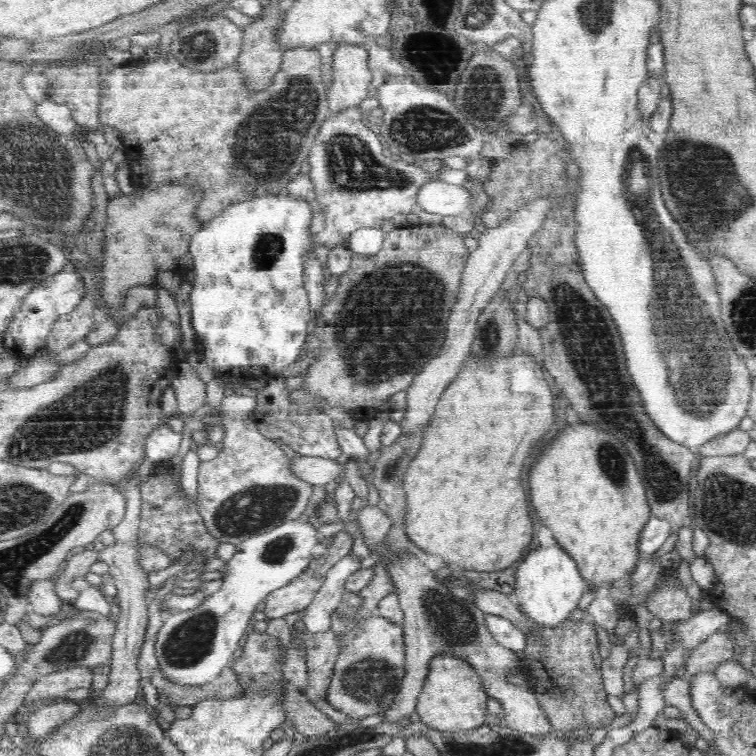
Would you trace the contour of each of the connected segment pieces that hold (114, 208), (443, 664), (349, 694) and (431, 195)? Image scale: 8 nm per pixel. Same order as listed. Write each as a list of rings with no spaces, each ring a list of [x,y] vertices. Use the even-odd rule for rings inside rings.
[[[166,182],[151,190],[138,190],[132,196],[109,200],[106,252],[102,252],[103,291],[100,298],[106,303],[105,307],[118,312],[127,304],[130,289],[140,284],[155,285],[158,270],[174,270],[180,274],[180,270],[192,268],[190,236],[202,228],[200,221],[194,217],[194,208],[198,206],[200,198],[202,196],[198,188],[192,190],[184,188],[180,182]]]
[[[438,654],[432,658],[422,692],[417,698],[416,716],[434,730],[468,730],[485,724],[488,696],[483,678],[460,658]]]
[[[380,615],[368,617],[348,630],[343,640],[325,699],[337,711],[361,720],[386,713],[400,693],[405,676],[402,626]]]
[[[436,180],[428,182],[419,192],[418,211],[442,217],[466,215],[472,199],[470,193],[462,186]]]

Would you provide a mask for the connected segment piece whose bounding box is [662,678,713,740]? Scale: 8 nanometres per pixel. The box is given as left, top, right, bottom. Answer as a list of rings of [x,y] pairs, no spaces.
[[[675,678],[672,682],[663,684],[662,697],[664,697],[664,703],[666,703],[666,707],[677,708],[682,715],[681,718],[686,723],[688,722],[700,736],[707,740],[713,740],[712,731],[708,730],[708,727],[698,717],[696,710],[693,709],[689,682],[682,680],[682,678]]]

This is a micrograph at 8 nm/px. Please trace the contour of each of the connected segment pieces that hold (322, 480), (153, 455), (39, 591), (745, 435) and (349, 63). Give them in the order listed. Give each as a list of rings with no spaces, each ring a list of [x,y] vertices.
[[[300,456],[292,458],[292,471],[304,482],[310,482],[314,486],[324,486],[336,478],[344,469],[336,459]]]
[[[166,423],[155,427],[145,443],[146,456],[154,462],[160,462],[162,458],[172,458],[172,454],[178,454],[182,439],[179,430],[170,428]]]
[[[52,579],[33,580],[27,592],[30,611],[42,616],[54,615],[59,618],[62,615],[62,600],[56,596],[56,592],[58,590]]]
[[[742,429],[732,430],[728,434],[716,436],[714,441],[699,446],[694,452],[700,457],[742,455],[746,452],[751,442],[752,439],[748,431]]]
[[[339,43],[335,50],[334,69],[331,72],[334,81],[327,89],[327,101],[332,114],[358,107],[372,94],[367,49],[356,43]]]

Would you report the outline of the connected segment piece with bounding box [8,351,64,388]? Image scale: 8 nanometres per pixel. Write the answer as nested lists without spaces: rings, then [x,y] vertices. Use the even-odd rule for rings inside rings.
[[[43,351],[28,357],[28,360],[27,367],[19,369],[10,376],[8,382],[12,388],[30,388],[30,386],[42,384],[64,366],[64,364],[49,361],[48,355],[44,355]]]

